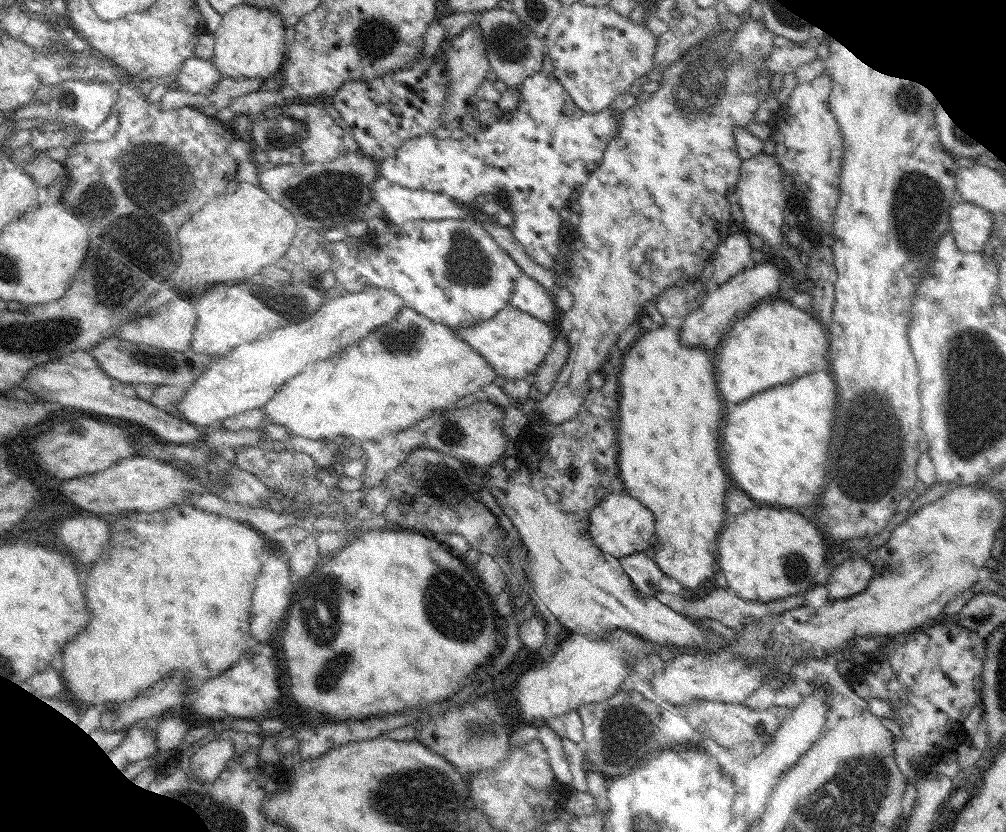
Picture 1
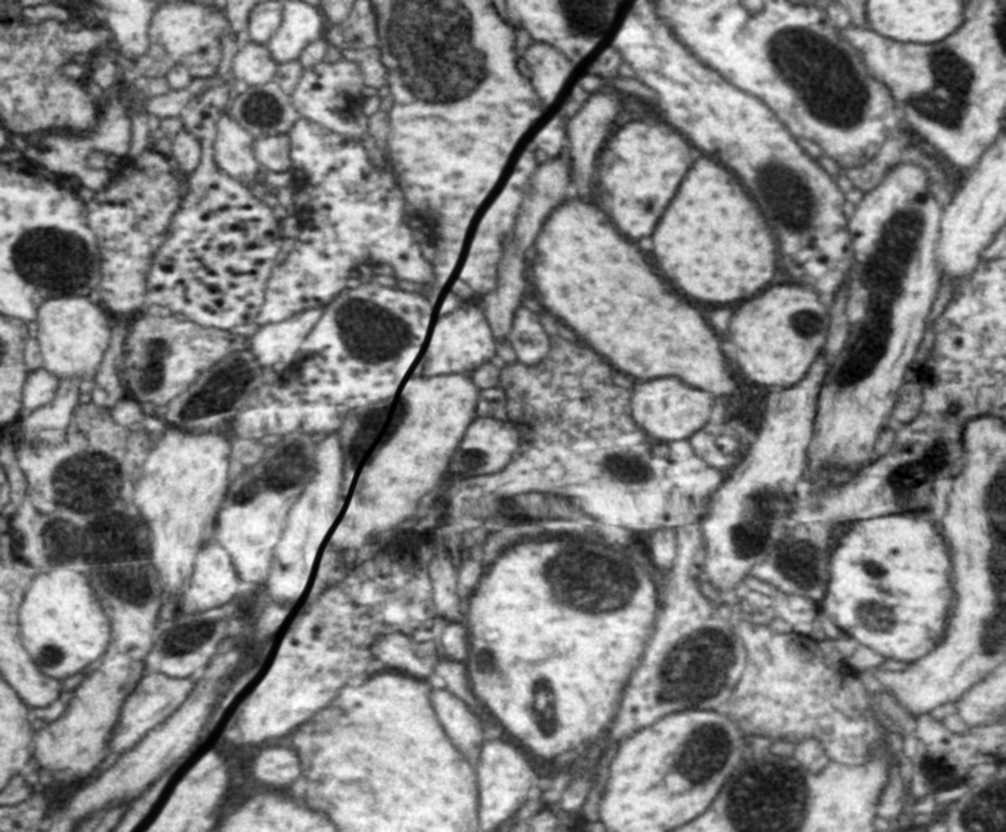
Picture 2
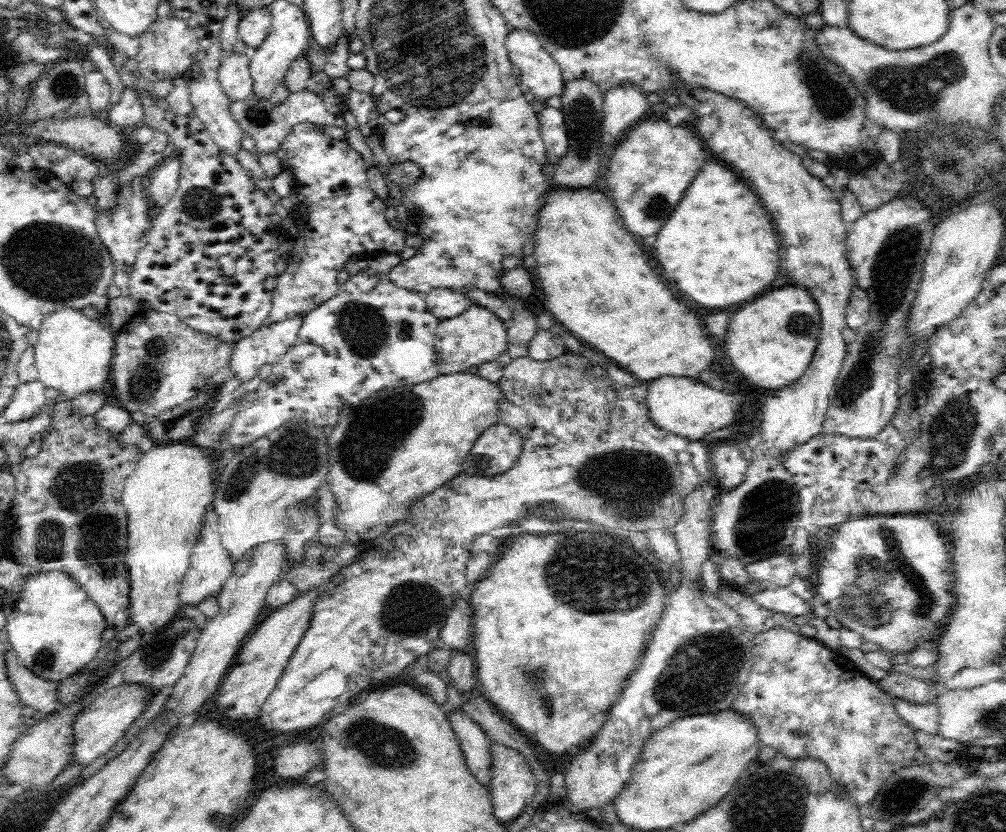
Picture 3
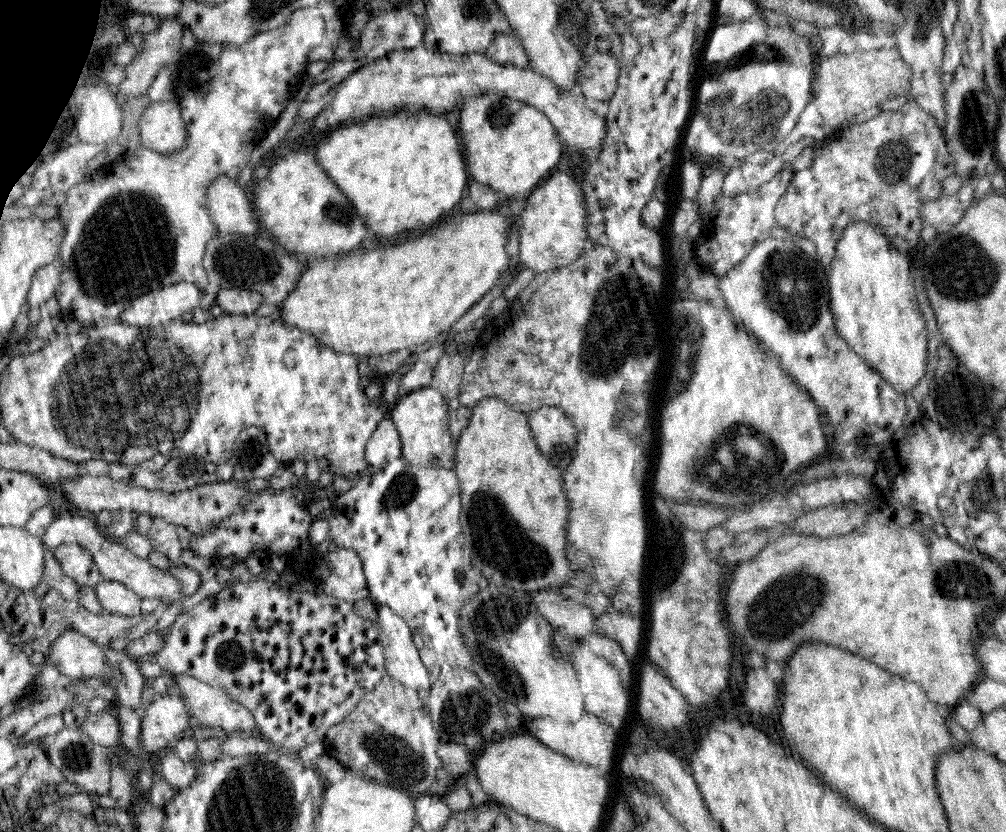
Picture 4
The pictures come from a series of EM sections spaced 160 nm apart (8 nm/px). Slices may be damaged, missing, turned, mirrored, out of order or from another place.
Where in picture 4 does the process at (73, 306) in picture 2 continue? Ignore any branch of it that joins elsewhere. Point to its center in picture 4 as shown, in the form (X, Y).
(364, 818)

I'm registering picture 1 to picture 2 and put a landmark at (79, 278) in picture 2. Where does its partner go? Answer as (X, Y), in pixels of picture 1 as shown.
(282, 25)

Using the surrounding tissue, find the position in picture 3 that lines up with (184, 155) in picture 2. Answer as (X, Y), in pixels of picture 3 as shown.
(180, 153)

